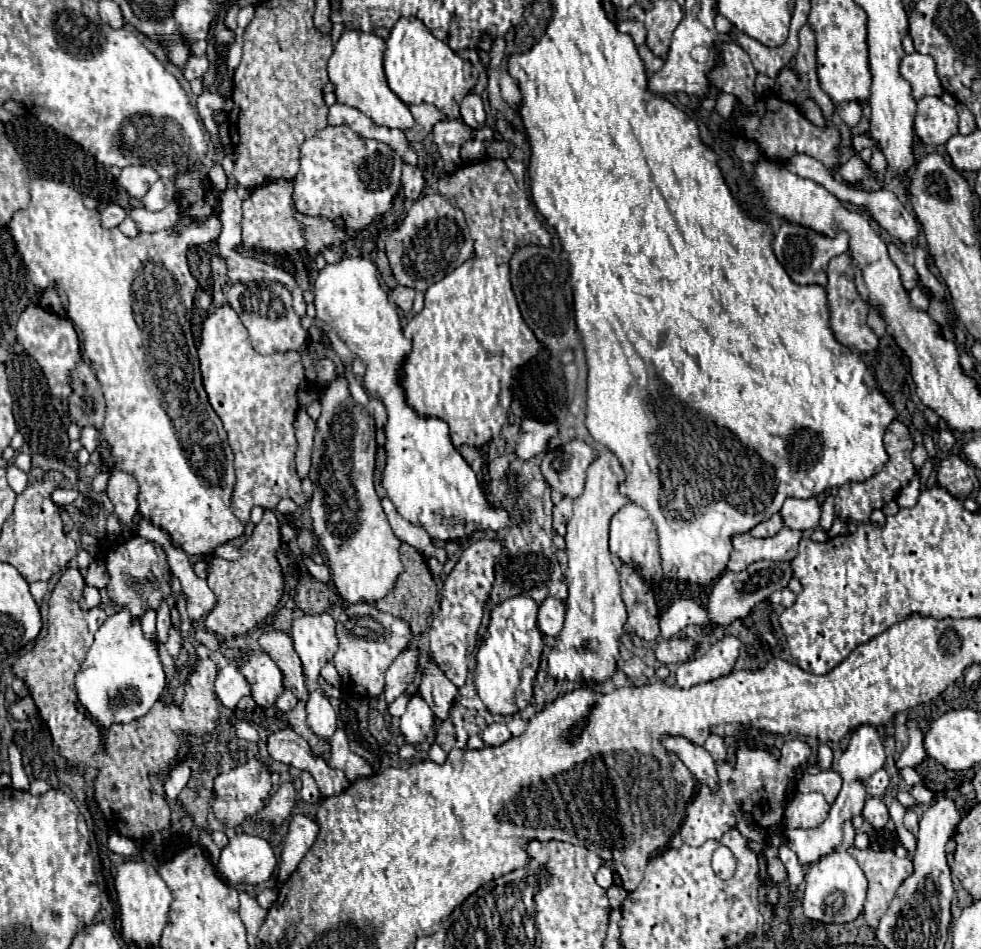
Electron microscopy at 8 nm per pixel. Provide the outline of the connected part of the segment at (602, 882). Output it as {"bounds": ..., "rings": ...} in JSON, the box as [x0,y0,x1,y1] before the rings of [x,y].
{"bounds":[596,866,614,890],"rings":[[[602,866],[600,870],[596,872],[596,882],[598,885],[607,890],[609,887],[613,885],[613,875],[614,872],[609,868]]]}

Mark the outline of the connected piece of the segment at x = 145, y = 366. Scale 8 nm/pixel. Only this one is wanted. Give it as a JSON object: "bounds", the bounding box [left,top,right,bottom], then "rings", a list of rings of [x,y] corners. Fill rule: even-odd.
{"bounds":[8,178,244,554],"rings":[[[34,178],[30,182],[30,194],[30,206],[14,214],[8,230],[26,264],[30,282],[38,290],[44,290],[44,284],[62,284],[68,294],[68,318],[80,336],[84,356],[92,362],[102,384],[106,400],[102,436],[110,448],[112,460],[138,480],[136,500],[144,518],[178,540],[186,554],[212,554],[218,546],[240,538],[244,534],[244,524],[232,512],[232,492],[236,484],[234,454],[226,442],[226,430],[206,398],[190,332],[188,314],[192,312],[198,282],[188,270],[186,250],[188,246],[216,240],[222,228],[220,218],[214,214],[196,226],[154,234],[140,232],[136,238],[128,238],[118,228],[104,230],[98,210],[86,210],[82,194],[66,184]],[[138,312],[144,318],[142,324],[138,324]]]}

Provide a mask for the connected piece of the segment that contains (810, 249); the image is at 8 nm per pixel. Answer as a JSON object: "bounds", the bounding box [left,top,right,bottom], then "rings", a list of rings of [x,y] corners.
{"bounds":[772,222,848,286],"rings":[[[784,222],[778,230],[778,234],[774,236],[772,242],[772,250],[778,258],[778,262],[784,266],[784,270],[788,272],[788,276],[796,282],[796,284],[818,284],[824,286],[826,280],[826,266],[834,256],[840,256],[844,252],[848,252],[848,236],[846,232],[838,232],[836,238],[828,238],[822,236],[814,230],[802,228],[802,226],[792,226],[788,222]]]}

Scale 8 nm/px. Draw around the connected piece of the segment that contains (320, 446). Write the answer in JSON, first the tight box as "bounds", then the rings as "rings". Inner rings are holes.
{"bounds":[310,376,404,604],"rings":[[[338,376],[320,396],[322,414],[316,422],[316,436],[312,454],[316,456],[314,470],[310,470],[310,480],[314,482],[314,494],[310,502],[310,516],[312,516],[312,530],[318,534],[318,544],[326,552],[326,566],[330,568],[332,582],[338,588],[340,596],[350,602],[366,602],[374,604],[384,600],[388,592],[394,588],[398,576],[404,572],[400,560],[400,540],[392,532],[386,514],[380,506],[380,498],[376,496],[372,474],[374,474],[374,454],[376,454],[376,438],[374,438],[374,418],[366,412],[364,406],[356,404],[350,390],[346,376]]]}

